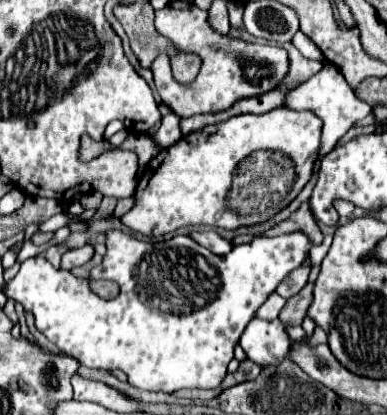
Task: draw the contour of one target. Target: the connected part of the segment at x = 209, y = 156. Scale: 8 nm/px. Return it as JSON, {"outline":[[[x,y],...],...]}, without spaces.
{"outline":[[[277,107],[271,109],[269,113],[263,115],[237,115],[231,117],[223,123],[217,125],[209,125],[203,131],[191,133],[187,137],[181,137],[175,145],[159,151],[143,169],[143,175],[137,183],[137,191],[135,191],[135,207],[125,213],[121,217],[123,225],[127,225],[131,231],[139,231],[145,235],[165,235],[171,233],[179,227],[187,227],[187,225],[211,225],[211,227],[225,227],[225,229],[237,229],[241,225],[247,223],[259,223],[261,221],[261,213],[255,215],[245,215],[239,217],[239,213],[235,213],[231,209],[231,205],[227,205],[227,195],[231,191],[233,185],[233,173],[237,169],[237,165],[241,161],[245,161],[251,153],[255,151],[279,151],[285,157],[291,159],[293,169],[295,169],[295,181],[291,185],[291,191],[287,193],[287,197],[297,197],[297,193],[305,187],[305,183],[311,179],[313,173],[313,163],[315,157],[319,153],[319,143],[321,143],[321,119],[317,115],[313,115],[311,111],[295,111],[289,107]]]}

